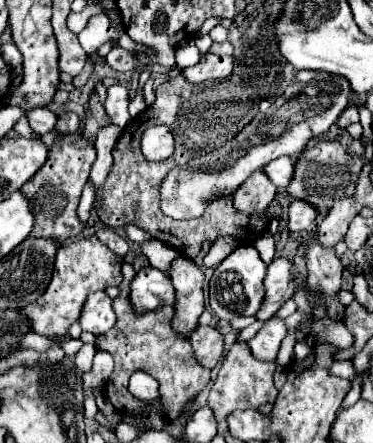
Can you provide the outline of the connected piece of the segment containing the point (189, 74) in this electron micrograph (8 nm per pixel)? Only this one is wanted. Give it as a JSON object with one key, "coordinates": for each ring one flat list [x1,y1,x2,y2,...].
{"coordinates":[[207,53,197,65,183,69,183,77,189,83,201,83,209,79,223,79,231,75,231,69,233,69,233,57,219,57]]}

